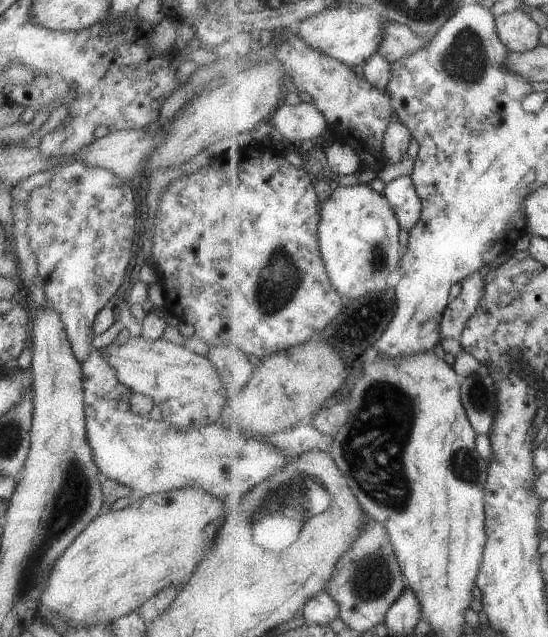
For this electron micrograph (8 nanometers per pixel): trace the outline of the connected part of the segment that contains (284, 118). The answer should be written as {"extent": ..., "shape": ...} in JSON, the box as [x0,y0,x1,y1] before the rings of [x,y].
{"extent":[270,101,329,145],"shape":[[[301,101],[297,105],[282,103],[270,121],[289,144],[314,145],[320,143],[329,131],[326,116],[313,101]]]}

